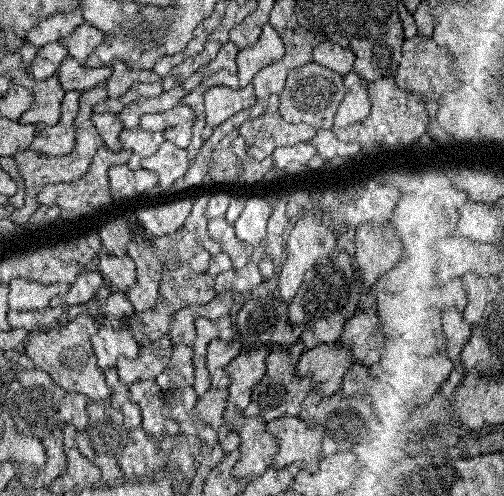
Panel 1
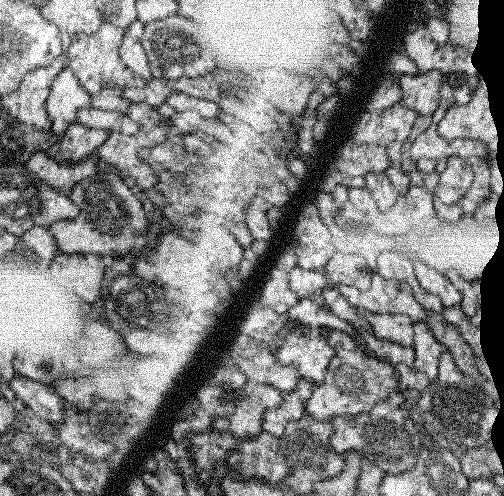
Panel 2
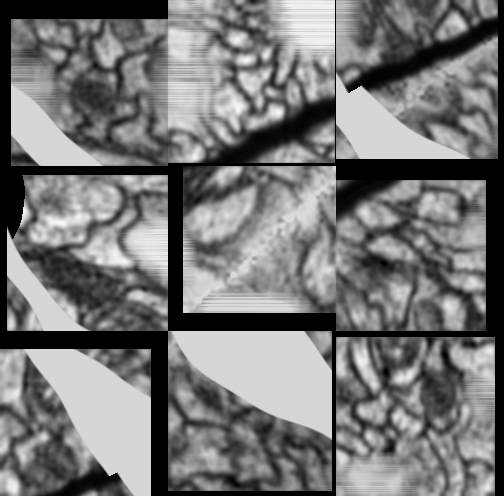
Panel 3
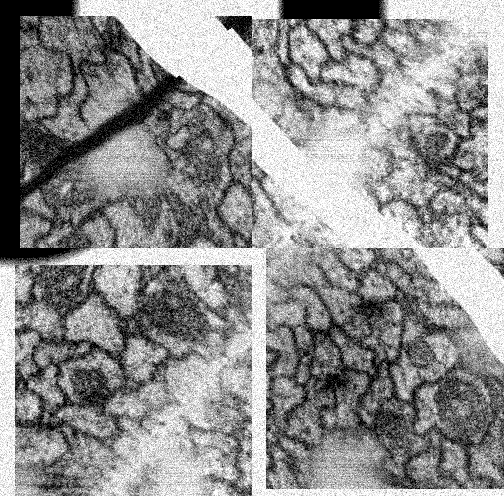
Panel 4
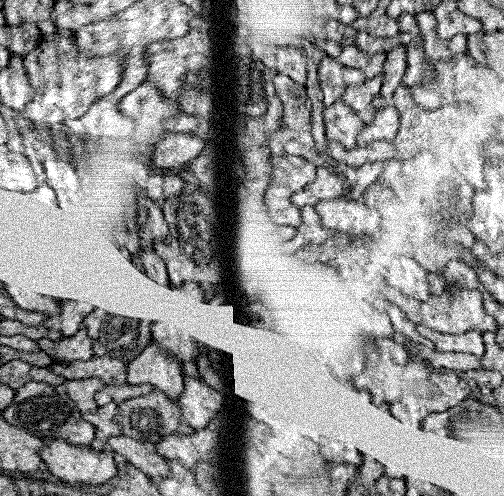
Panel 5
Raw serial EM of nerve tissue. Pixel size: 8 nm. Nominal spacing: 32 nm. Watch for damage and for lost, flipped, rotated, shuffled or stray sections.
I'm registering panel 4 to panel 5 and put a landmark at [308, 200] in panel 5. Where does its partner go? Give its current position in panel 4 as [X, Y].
[252, 172]

